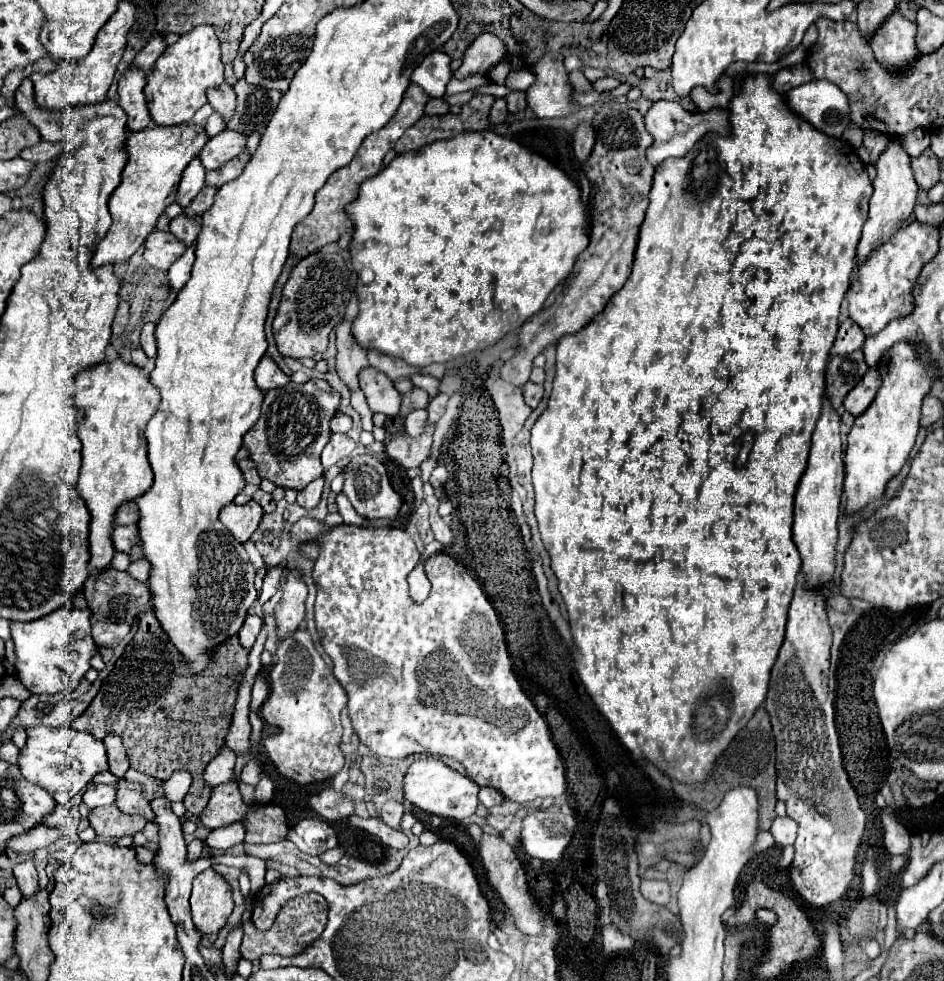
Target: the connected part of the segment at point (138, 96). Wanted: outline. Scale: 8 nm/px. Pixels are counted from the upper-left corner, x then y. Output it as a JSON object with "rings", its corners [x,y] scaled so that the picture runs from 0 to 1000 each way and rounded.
{"rings":[[[138,67],[125,82],[125,98],[127,98],[125,106],[136,118],[138,135],[146,135],[155,130],[159,124],[159,116],[153,100],[153,86],[155,86],[155,75],[144,67]]]}

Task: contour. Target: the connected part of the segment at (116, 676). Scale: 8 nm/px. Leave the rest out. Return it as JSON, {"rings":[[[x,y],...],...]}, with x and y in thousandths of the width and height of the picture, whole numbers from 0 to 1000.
{"rings":[[[157,622],[148,628],[142,652],[127,673],[123,673],[114,691],[110,691],[97,718],[74,740],[100,752],[125,748],[131,756],[138,781],[165,795],[178,795],[184,785],[199,785],[203,789],[203,801],[195,813],[195,822],[201,832],[210,834],[225,809],[214,789],[220,777],[237,762],[252,709],[252,689],[256,689],[261,681],[263,663],[256,661],[252,650],[244,650],[225,665],[220,683],[212,689],[201,689],[199,677],[169,642],[161,622]]]}

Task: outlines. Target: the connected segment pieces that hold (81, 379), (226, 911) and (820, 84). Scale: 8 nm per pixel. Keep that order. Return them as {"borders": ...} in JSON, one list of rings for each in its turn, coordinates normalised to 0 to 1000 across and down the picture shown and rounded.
{"borders":[[[[127,363],[119,369],[106,369],[97,375],[89,375],[81,381],[81,414],[87,418],[87,430],[83,434],[85,451],[87,451],[87,477],[83,489],[83,504],[91,510],[97,532],[95,532],[95,581],[110,581],[119,571],[119,550],[114,544],[119,542],[119,528],[129,512],[142,510],[153,504],[161,495],[161,477],[155,465],[155,432],[165,420],[167,414],[167,398],[159,391],[153,377],[144,371],[129,367]]],[[[220,885],[206,895],[201,924],[208,946],[214,952],[227,952],[246,932],[246,905],[231,889]]],[[[860,82],[835,94],[835,108],[869,135],[890,141],[900,128],[900,108],[896,96],[877,82]]]]}

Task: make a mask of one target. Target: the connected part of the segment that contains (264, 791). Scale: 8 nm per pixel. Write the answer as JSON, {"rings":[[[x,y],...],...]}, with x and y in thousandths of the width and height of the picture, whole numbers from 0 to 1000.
{"rings":[[[278,789],[278,795],[271,801],[271,815],[282,820],[288,815],[288,811],[290,811],[290,797],[282,789]]]}

